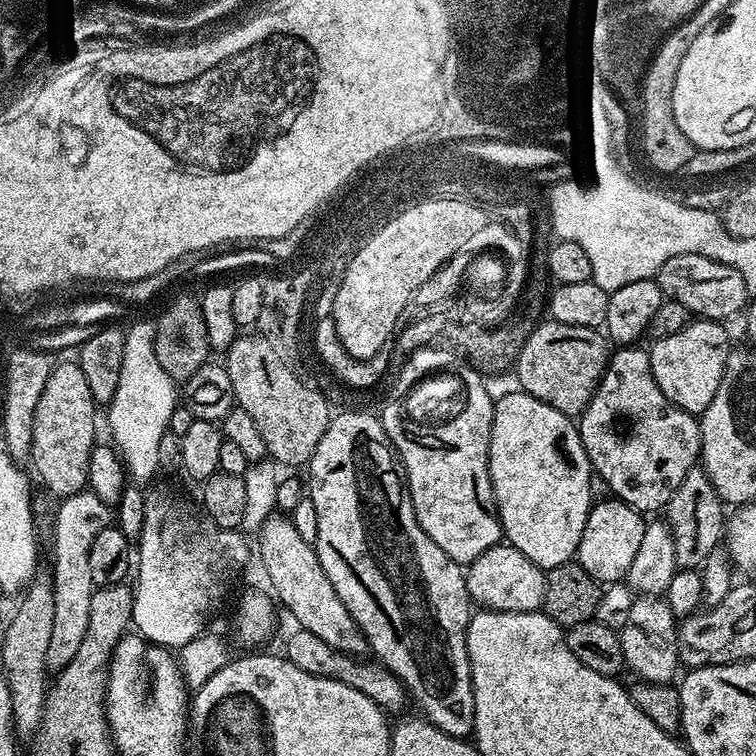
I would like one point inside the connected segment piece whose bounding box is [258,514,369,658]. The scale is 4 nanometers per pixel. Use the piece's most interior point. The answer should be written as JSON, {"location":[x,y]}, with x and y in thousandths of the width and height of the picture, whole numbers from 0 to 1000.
{"location":[389,754]}

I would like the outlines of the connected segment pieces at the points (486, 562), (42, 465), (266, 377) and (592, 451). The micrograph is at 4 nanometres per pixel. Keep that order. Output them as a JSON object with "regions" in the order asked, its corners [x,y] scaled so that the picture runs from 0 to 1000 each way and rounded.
{"regions":[[[[671,717],[655,720],[643,733],[638,733],[626,746],[618,747],[619,784],[626,800],[648,810],[708,810],[720,796],[720,763],[721,753],[713,751],[696,733],[679,725]]],[[[75,480],[66,500],[61,500],[61,516],[56,516],[56,526],[50,526],[50,537],[45,542],[42,602],[40,604],[40,614],[48,618],[54,638],[74,655],[74,659],[97,656],[99,651],[108,651],[116,646],[119,601],[130,586],[127,544],[130,544],[128,532],[119,521],[119,511],[114,511],[114,495],[108,495],[104,480]]],[[[316,443],[296,468],[313,536],[333,550],[351,585],[353,602],[372,618],[402,616],[426,582],[439,552],[431,524],[418,524],[419,515],[405,516],[370,481],[360,466],[361,451],[344,444]]],[[[820,458],[813,462],[804,472],[804,483],[794,501],[794,509],[788,513],[788,520],[780,526],[780,532],[775,537],[775,542],[769,545],[765,552],[765,565],[767,567],[767,578],[770,579],[770,590],[778,602],[778,610],[783,614],[783,623],[790,631],[794,630],[804,639],[804,646],[811,657],[816,661],[824,661],[825,665],[840,672],[848,680],[862,680],[866,672],[877,673],[892,653],[892,648],[897,648],[897,643],[902,643],[902,632],[907,632],[907,627],[915,619],[922,618],[926,607],[926,558],[917,546],[902,542],[897,537],[892,537],[892,532],[886,532],[886,526],[881,526],[881,521],[876,521],[876,516],[870,511],[870,505],[865,500],[865,489],[862,488],[862,472],[856,464],[852,466],[847,458]]]]}

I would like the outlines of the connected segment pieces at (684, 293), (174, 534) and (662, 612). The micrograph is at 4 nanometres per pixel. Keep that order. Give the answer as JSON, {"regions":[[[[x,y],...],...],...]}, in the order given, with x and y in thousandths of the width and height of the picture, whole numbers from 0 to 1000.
{"regions":[[[[922,333],[886,341],[874,352],[865,369],[882,396],[896,397],[917,419],[933,423],[963,426],[967,418],[978,419],[992,396],[987,373],[981,362],[971,357],[971,352],[960,352]]],[[[222,646],[196,648],[190,661],[193,683],[180,720],[183,762],[175,778],[175,825],[179,835],[196,851],[238,860],[269,837],[272,820],[295,794],[304,767],[324,749],[328,741],[328,720],[319,702],[288,697],[241,655]]],[[[841,788],[839,802],[833,802],[833,817],[828,817],[828,828],[817,832],[823,849],[823,865],[829,888],[837,889],[837,896],[853,899],[861,905],[882,905],[890,898],[894,884],[901,882],[899,866],[897,866],[897,816],[886,807],[882,792],[878,788]]]]}

